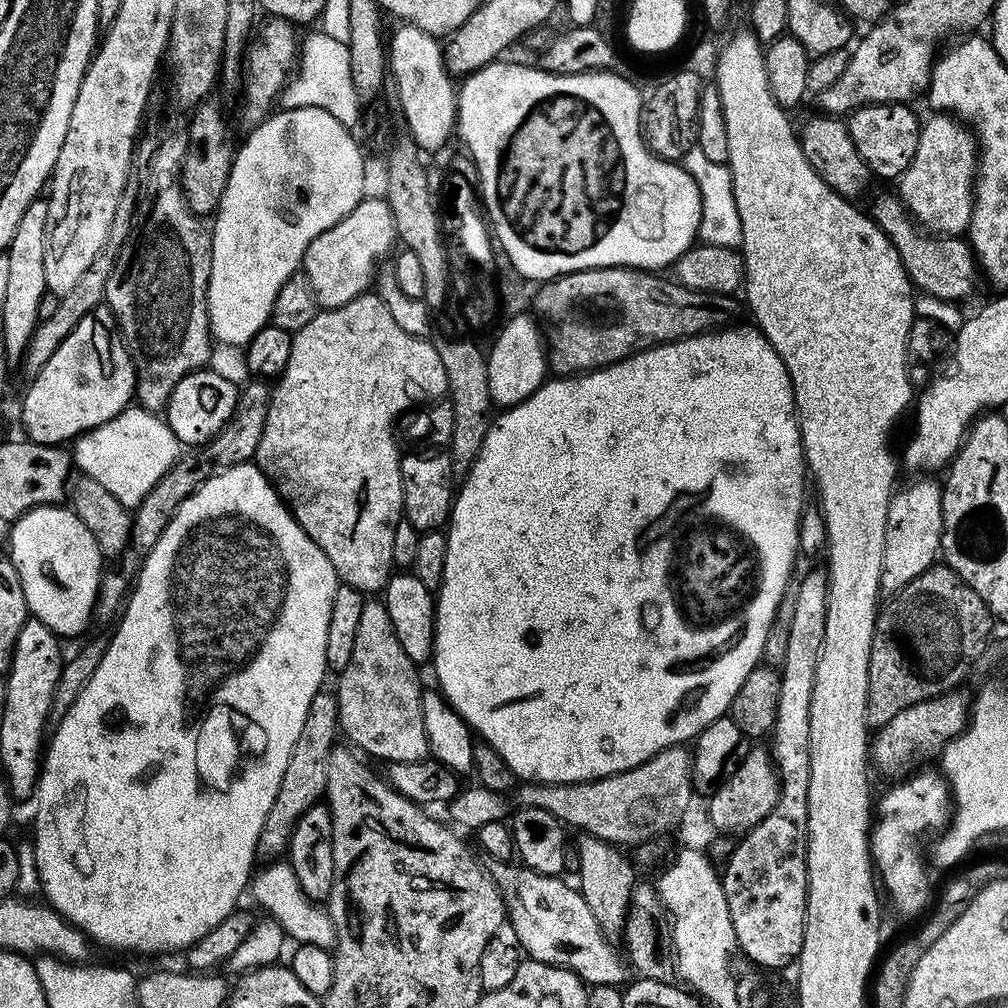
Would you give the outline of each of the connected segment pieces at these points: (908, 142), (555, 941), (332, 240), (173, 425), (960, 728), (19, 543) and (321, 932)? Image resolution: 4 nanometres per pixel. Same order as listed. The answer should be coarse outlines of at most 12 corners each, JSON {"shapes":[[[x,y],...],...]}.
{"shapes":[[[907,103],[867,104],[847,117],[873,177],[914,162],[922,120]],[[491,861],[515,943],[588,986],[629,983],[560,876]],[[384,198],[318,234],[302,271],[321,309],[365,295],[397,244]],[[191,372],[166,419],[184,446],[203,446],[236,409],[237,385]],[[943,692],[894,714],[871,737],[870,764],[895,777],[968,726],[970,700]],[[71,507],[11,521],[29,613],[57,637],[93,623],[106,563]],[[268,862],[250,896],[296,944],[331,949],[327,907],[298,886],[286,862]]]}

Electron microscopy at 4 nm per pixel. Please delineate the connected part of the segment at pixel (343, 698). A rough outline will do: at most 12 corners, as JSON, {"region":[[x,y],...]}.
{"region":[[365,599],[338,728],[388,764],[429,755],[418,665]]}

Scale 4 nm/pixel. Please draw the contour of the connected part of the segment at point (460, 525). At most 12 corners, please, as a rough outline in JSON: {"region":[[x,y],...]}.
{"region":[[759,328],[495,417],[434,596],[521,781],[761,663],[806,465]]}

